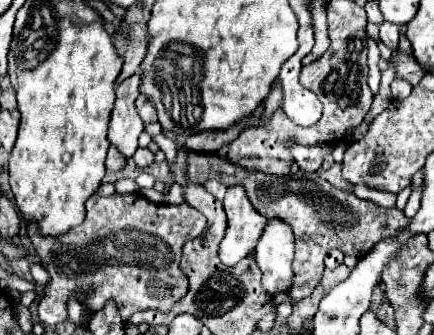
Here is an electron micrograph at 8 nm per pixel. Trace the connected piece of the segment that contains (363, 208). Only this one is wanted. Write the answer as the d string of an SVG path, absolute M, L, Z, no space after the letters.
M188 152L188 178L198 184L206 180L218 180L226 188L240 184L246 190L250 204L260 212L266 220L282 220L286 222L296 238L296 254L294 254L294 280L288 290L292 300L306 298L318 282L312 278L322 276L324 256L330 248L338 248L344 254L366 256L380 240L394 236L398 230L408 226L408 218L398 208L382 208L370 200L360 200L354 194L346 194L334 188L330 182L322 180L316 172L296 172L288 176L270 176L262 172L244 172L244 168L236 168L222 156L204 156L196 152Z

